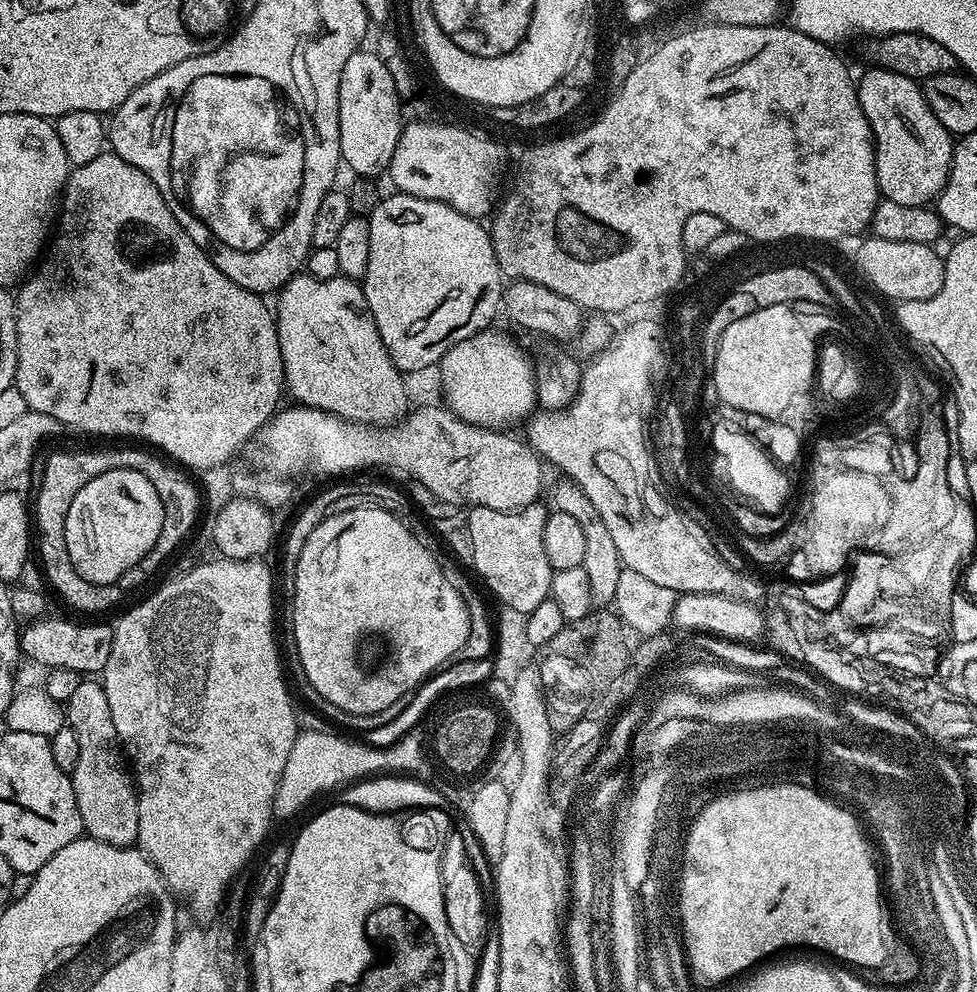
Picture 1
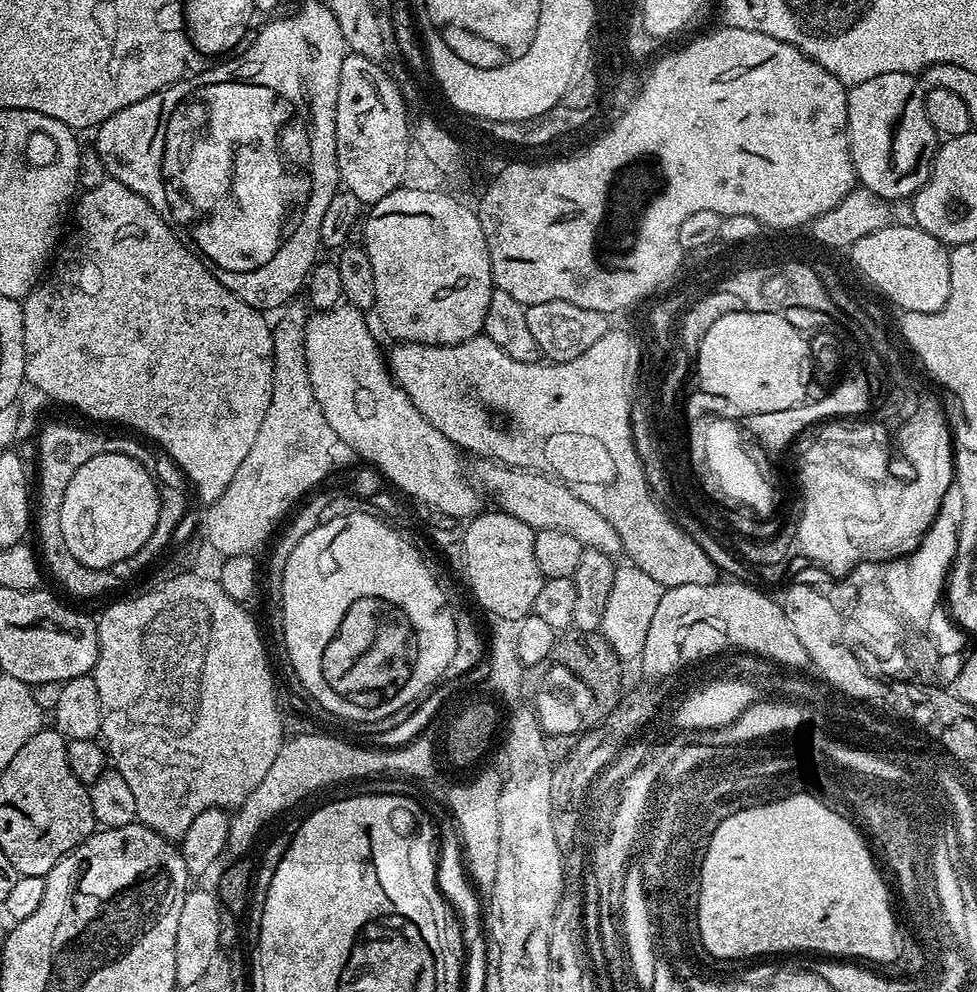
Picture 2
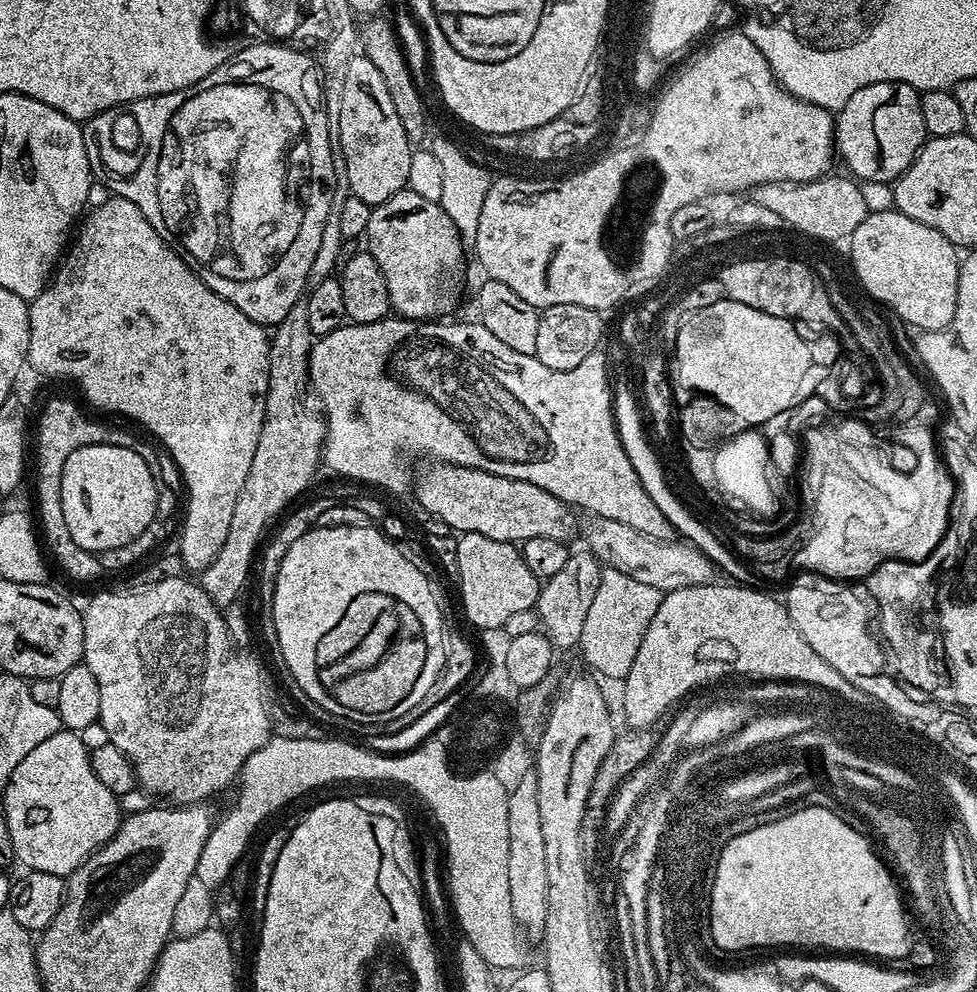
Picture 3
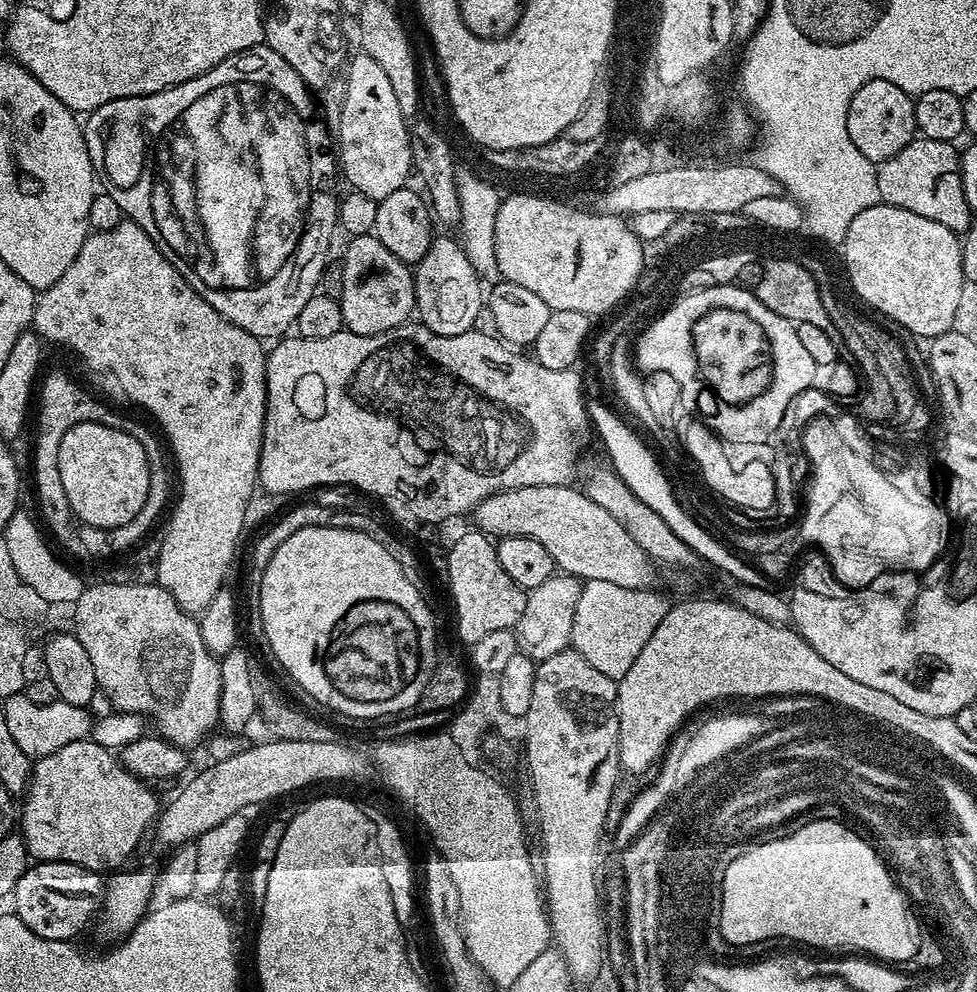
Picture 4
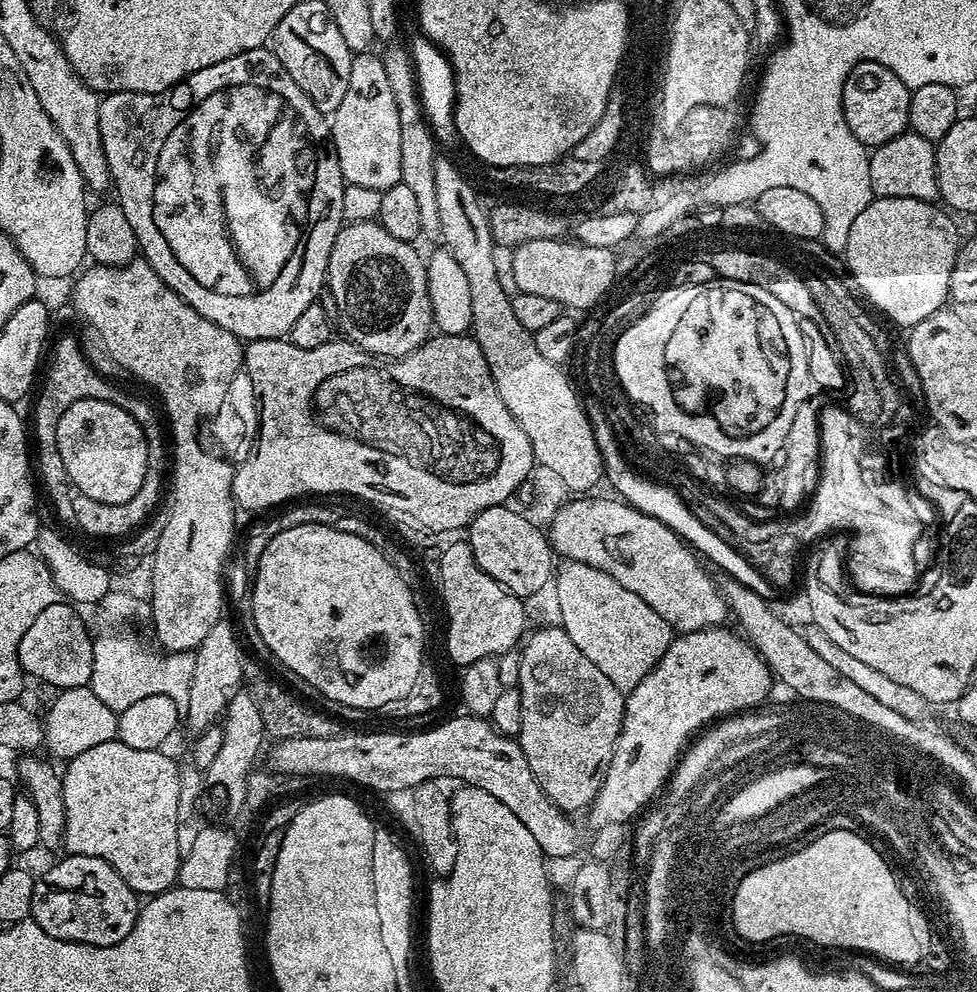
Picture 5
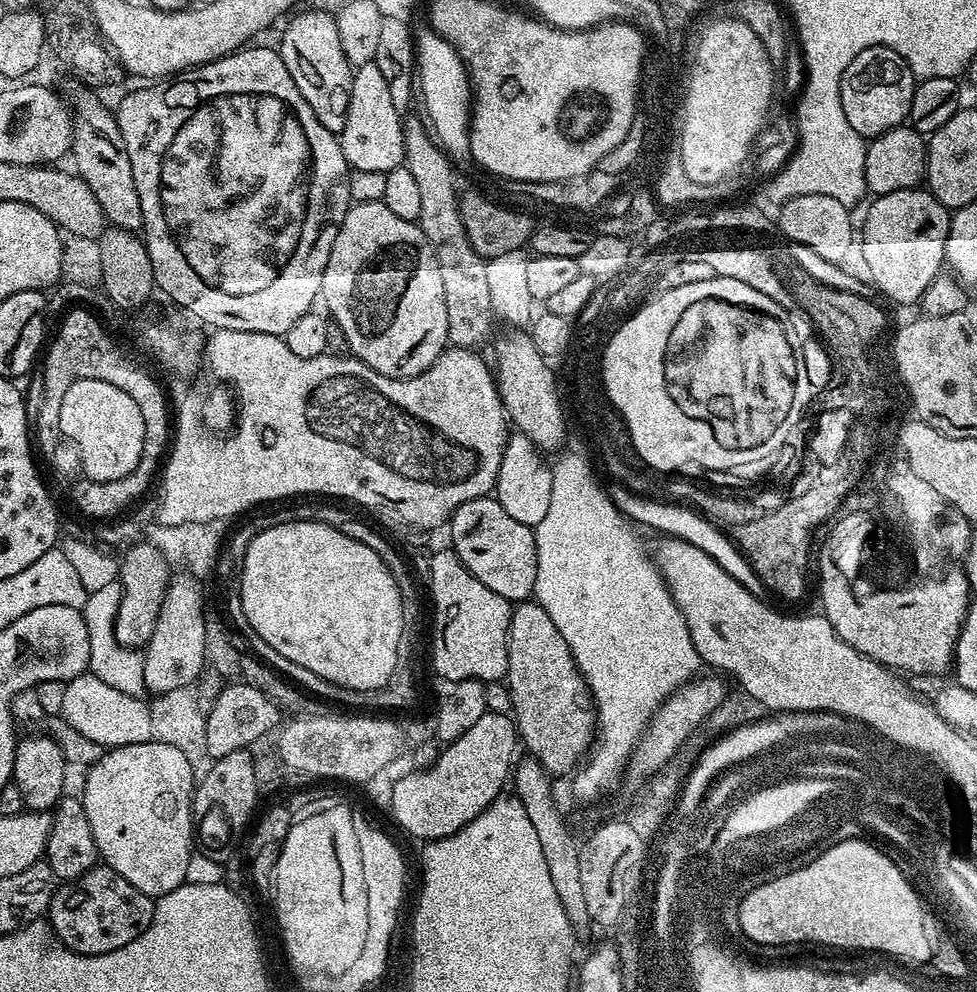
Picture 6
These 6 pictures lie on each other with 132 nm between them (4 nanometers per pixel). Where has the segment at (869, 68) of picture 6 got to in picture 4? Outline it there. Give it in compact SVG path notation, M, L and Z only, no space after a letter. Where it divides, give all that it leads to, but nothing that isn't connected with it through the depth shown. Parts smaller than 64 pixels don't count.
M866 82L866 86L854 94L848 107L848 139L852 147L862 150L862 154L873 162L890 159L917 135L915 109L913 97L894 86L894 82Z

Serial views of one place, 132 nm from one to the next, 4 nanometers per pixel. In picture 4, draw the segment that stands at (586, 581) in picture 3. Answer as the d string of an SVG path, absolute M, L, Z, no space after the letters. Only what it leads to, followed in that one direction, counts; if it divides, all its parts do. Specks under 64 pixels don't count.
M554 574L541 586L529 591L526 608L514 629L525 655L539 662L565 651L571 645L574 614L577 613L582 588L583 583L579 577Z

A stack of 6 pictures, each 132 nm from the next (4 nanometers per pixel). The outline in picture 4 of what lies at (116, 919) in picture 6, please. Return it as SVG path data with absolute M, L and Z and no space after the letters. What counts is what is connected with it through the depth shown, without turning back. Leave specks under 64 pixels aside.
M41 860L33 863L26 870L26 874L22 874L22 878L18 878L18 886L14 893L14 901L16 900L14 912L15 915L22 918L22 922L26 922L26 926L30 926L30 930L34 930L34 934L51 940L72 942L77 939L75 936L82 935L91 926L95 916L97 919L101 915L104 906L105 887L105 877L99 872L92 872L88 868L70 862Z

